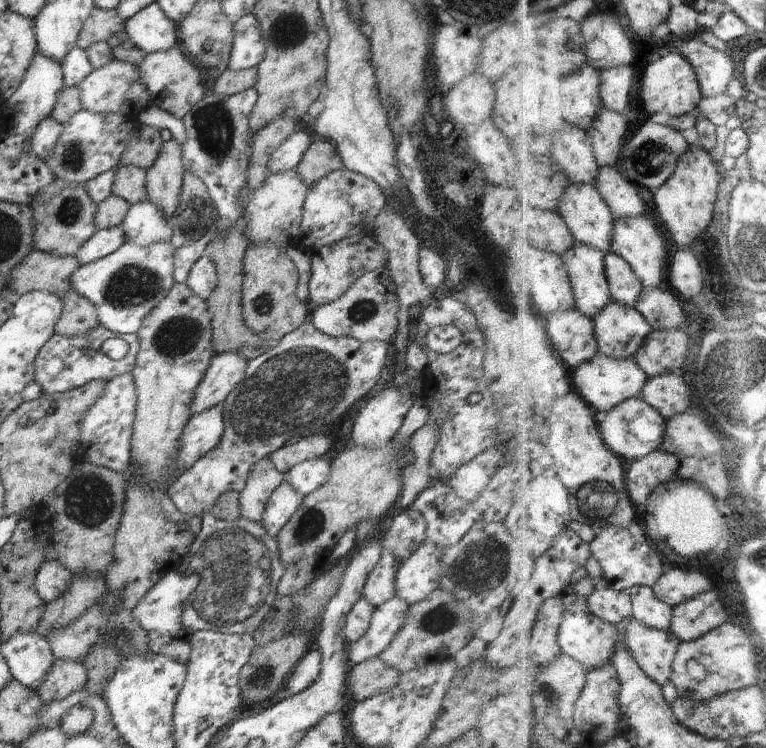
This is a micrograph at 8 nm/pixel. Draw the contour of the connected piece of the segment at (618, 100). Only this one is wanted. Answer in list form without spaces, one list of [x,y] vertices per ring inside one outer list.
[[[630,64],[604,70],[601,74],[603,84],[601,92],[605,106],[614,112],[623,113],[630,104],[632,84],[634,84],[634,70]]]

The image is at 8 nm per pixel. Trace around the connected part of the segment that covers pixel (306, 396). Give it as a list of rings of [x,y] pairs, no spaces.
[[[310,318],[304,320],[296,330],[283,336],[281,340],[264,354],[249,360],[245,378],[228,394],[223,402],[223,433],[220,442],[199,458],[196,464],[168,485],[167,493],[176,508],[185,516],[202,516],[212,512],[214,502],[225,492],[242,492],[250,468],[260,459],[284,445],[301,439],[302,432],[316,432],[316,406],[318,406],[318,428],[336,422],[358,398],[369,397],[369,392],[381,385],[380,374],[388,358],[390,342],[360,342],[350,337],[336,338],[320,332]]]

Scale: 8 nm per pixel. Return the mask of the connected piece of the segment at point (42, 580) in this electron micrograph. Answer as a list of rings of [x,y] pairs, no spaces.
[[[45,560],[35,580],[40,598],[46,603],[60,598],[70,588],[70,578],[72,578],[72,573],[64,568],[63,564]]]

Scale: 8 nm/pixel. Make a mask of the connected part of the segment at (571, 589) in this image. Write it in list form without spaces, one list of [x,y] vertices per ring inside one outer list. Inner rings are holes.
[[[588,576],[578,584],[570,584],[562,594],[568,610],[560,626],[560,646],[564,654],[576,657],[576,660],[579,660],[588,671],[608,666],[616,654],[616,644],[618,644],[617,625],[596,616],[589,603],[590,596],[602,585],[603,583],[594,582],[594,578]]]

